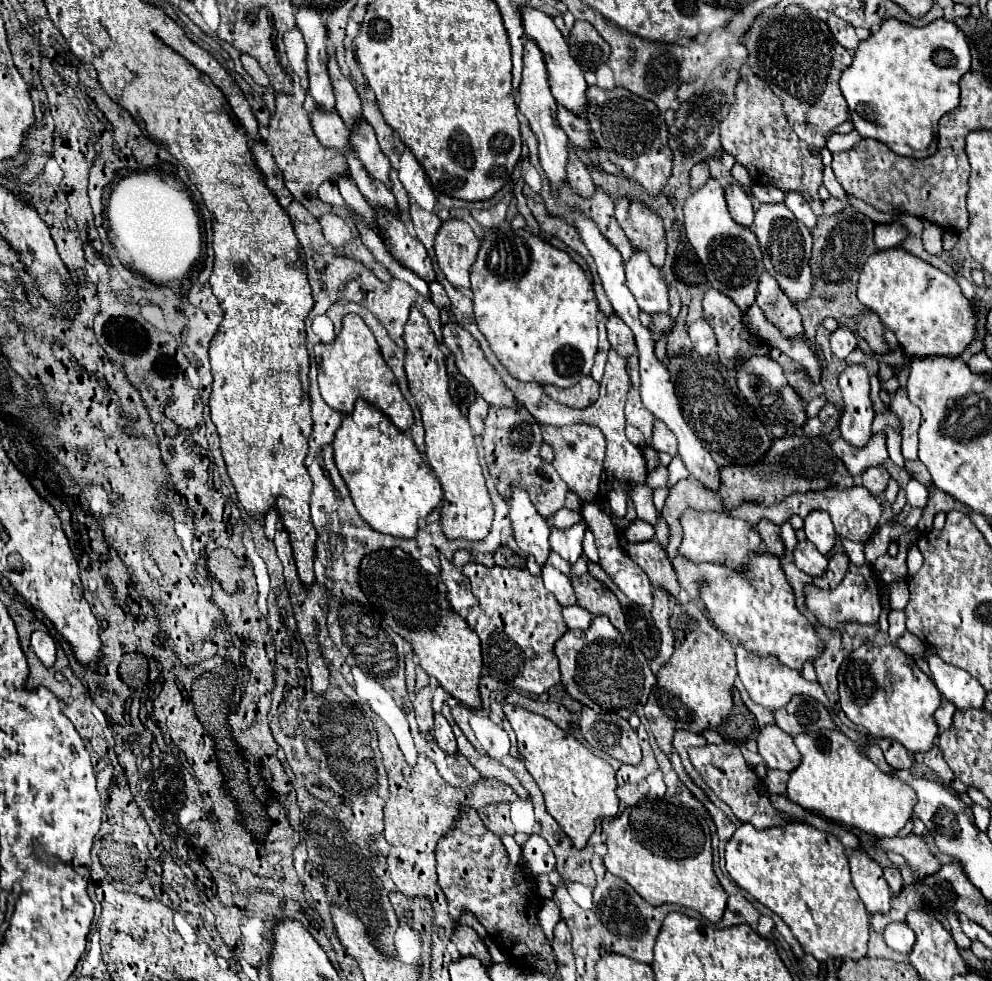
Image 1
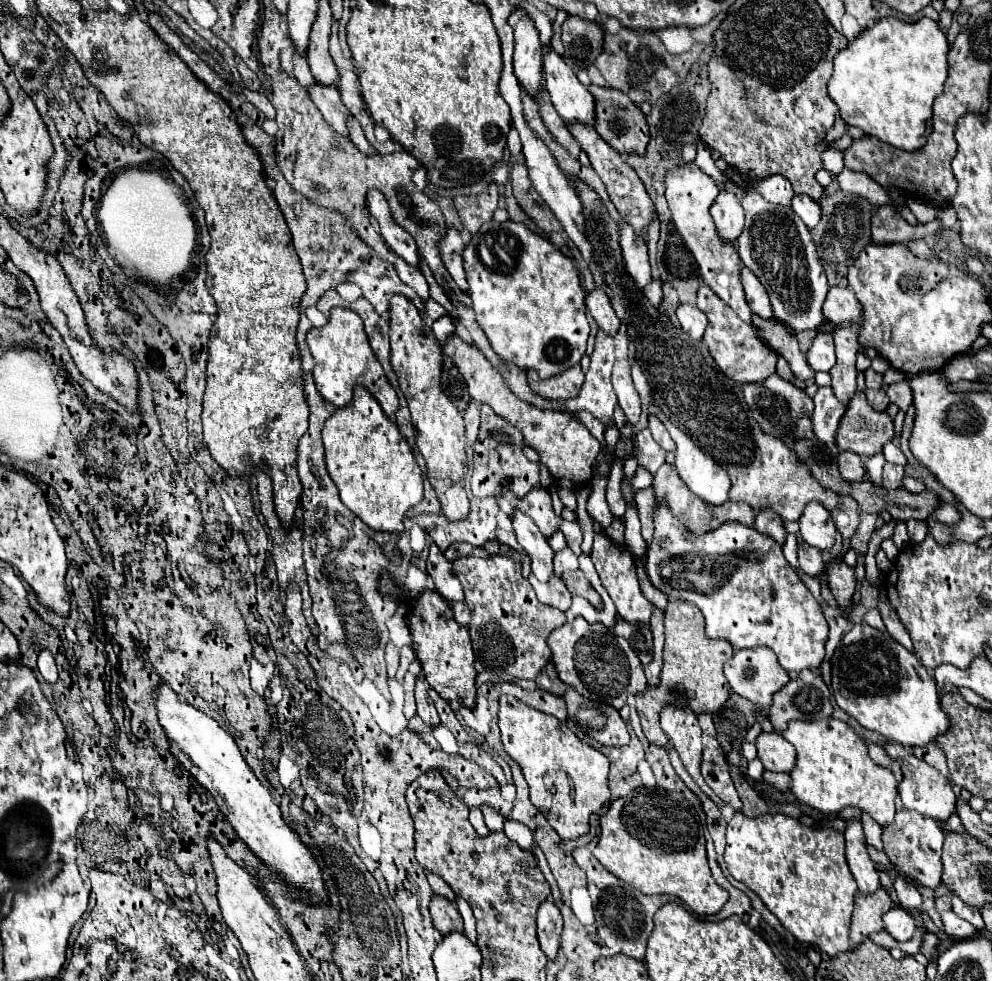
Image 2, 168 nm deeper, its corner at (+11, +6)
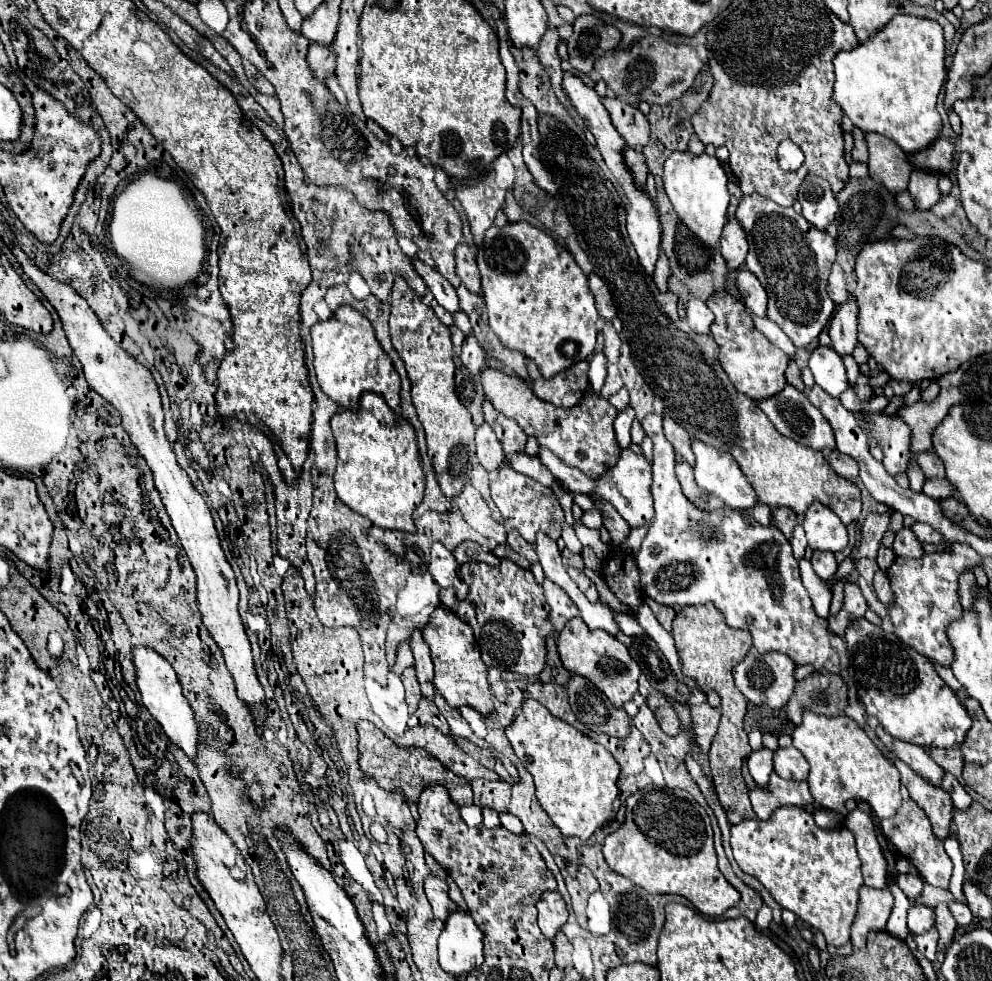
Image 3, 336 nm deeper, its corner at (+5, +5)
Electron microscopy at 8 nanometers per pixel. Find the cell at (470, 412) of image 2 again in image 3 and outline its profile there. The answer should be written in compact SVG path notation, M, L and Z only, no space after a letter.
M483 423L477 429L475 443L477 443L477 459L485 467L487 473L497 471L505 463L505 455L503 455L503 449L501 449L501 443L497 441L495 433L491 431L491 427L487 423Z

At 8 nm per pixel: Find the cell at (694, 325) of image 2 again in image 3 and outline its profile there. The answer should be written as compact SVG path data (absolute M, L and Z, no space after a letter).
M689 297L687 301L687 323L695 333L709 333L709 327L713 323L713 313L707 307L705 301Z

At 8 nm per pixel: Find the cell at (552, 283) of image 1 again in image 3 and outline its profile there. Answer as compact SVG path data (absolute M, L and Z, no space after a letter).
M527 221L507 223L505 227L491 227L479 245L477 265L481 271L483 299L489 311L489 325L501 343L509 349L521 351L525 357L533 359L543 377L557 375L559 371L587 359L595 349L597 337L597 309L587 285L587 277L575 263L573 255L561 247L545 231L529 225Z

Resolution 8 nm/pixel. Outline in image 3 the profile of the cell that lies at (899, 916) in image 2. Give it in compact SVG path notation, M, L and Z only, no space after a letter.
M913 905L907 915L907 927L913 935L925 933L935 925L935 909L927 905Z

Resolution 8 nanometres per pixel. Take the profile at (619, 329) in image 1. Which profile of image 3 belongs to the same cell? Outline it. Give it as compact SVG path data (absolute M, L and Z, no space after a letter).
M595 273L589 275L589 287L591 287L593 295L595 295L595 305L597 305L599 315L601 315L605 321L611 321L611 319L615 317L615 305L613 305L609 287L607 287L605 281L603 281L601 277L597 277Z

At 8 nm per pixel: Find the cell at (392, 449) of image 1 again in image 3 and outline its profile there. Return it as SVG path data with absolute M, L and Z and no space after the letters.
M363 393L359 411L335 413L331 429L341 451L335 471L337 497L381 529L413 533L415 523L411 515L423 499L425 475L411 423L395 413L377 393Z

